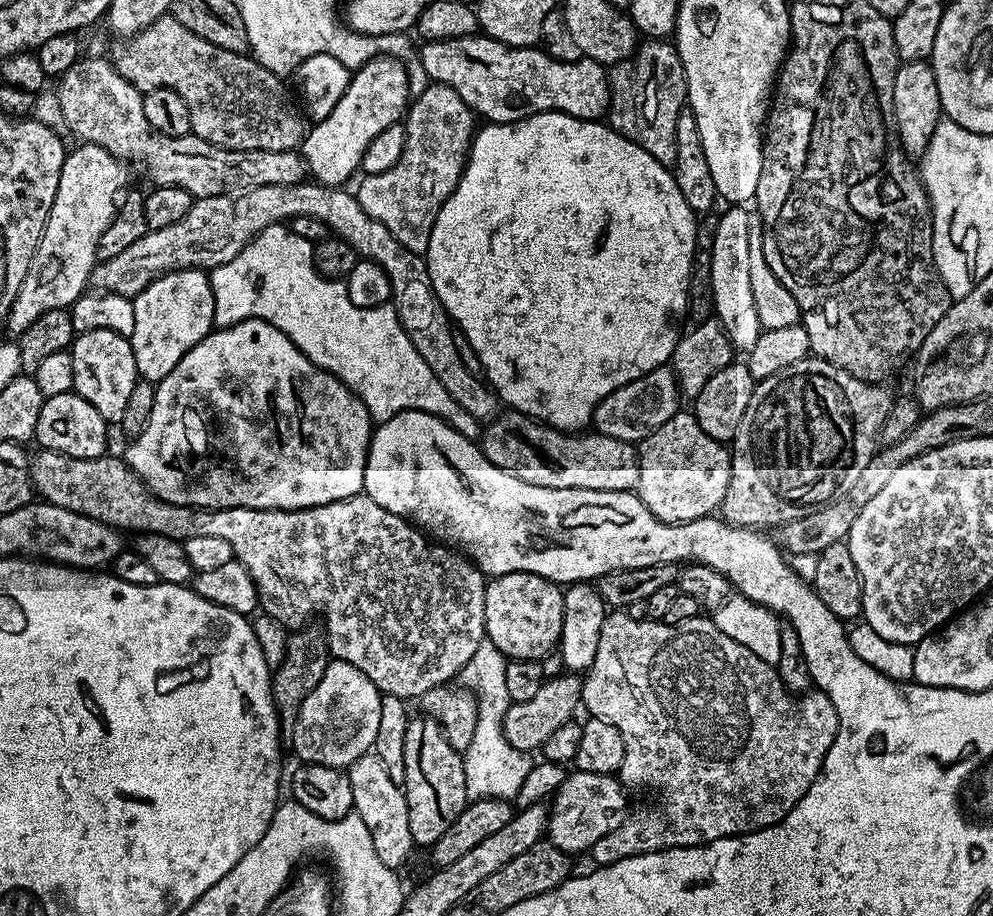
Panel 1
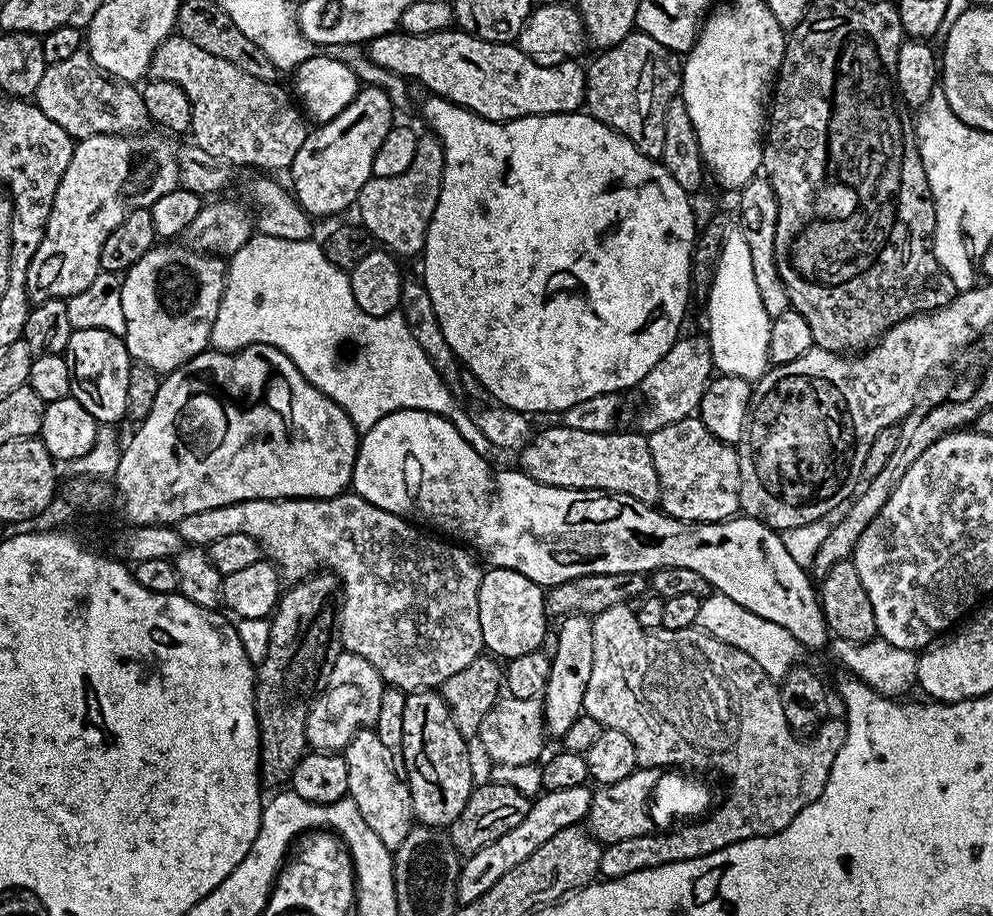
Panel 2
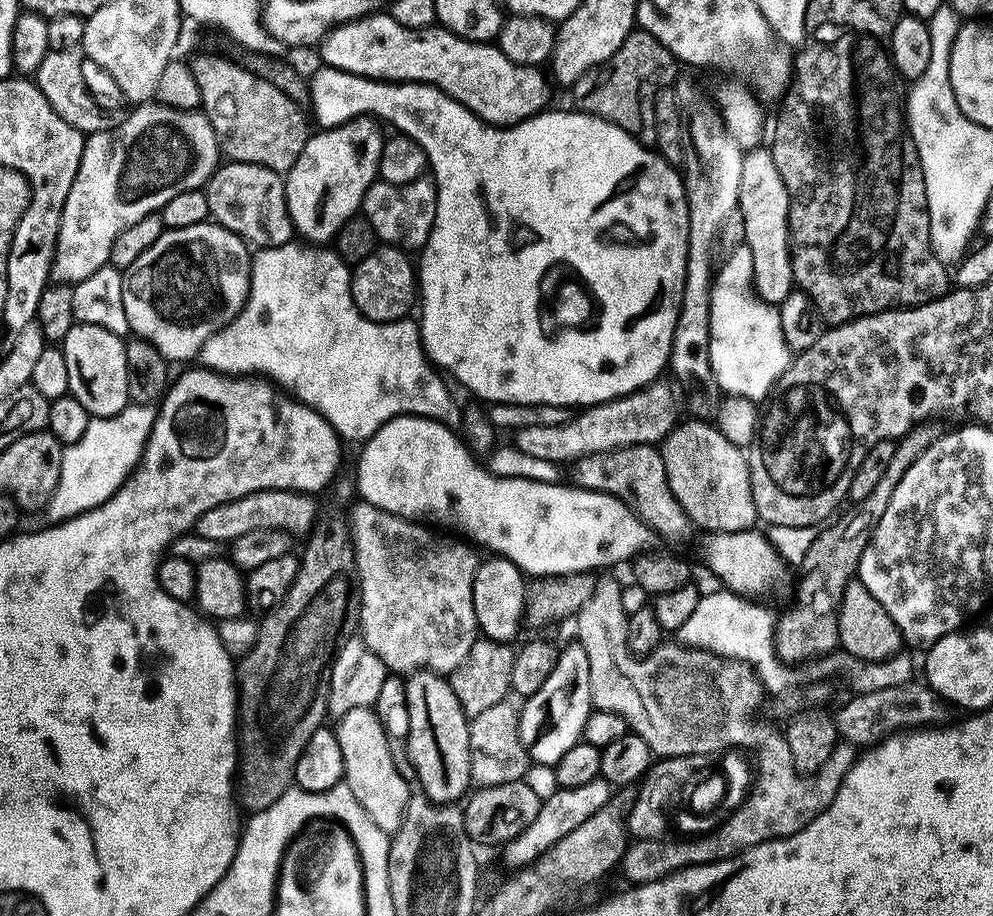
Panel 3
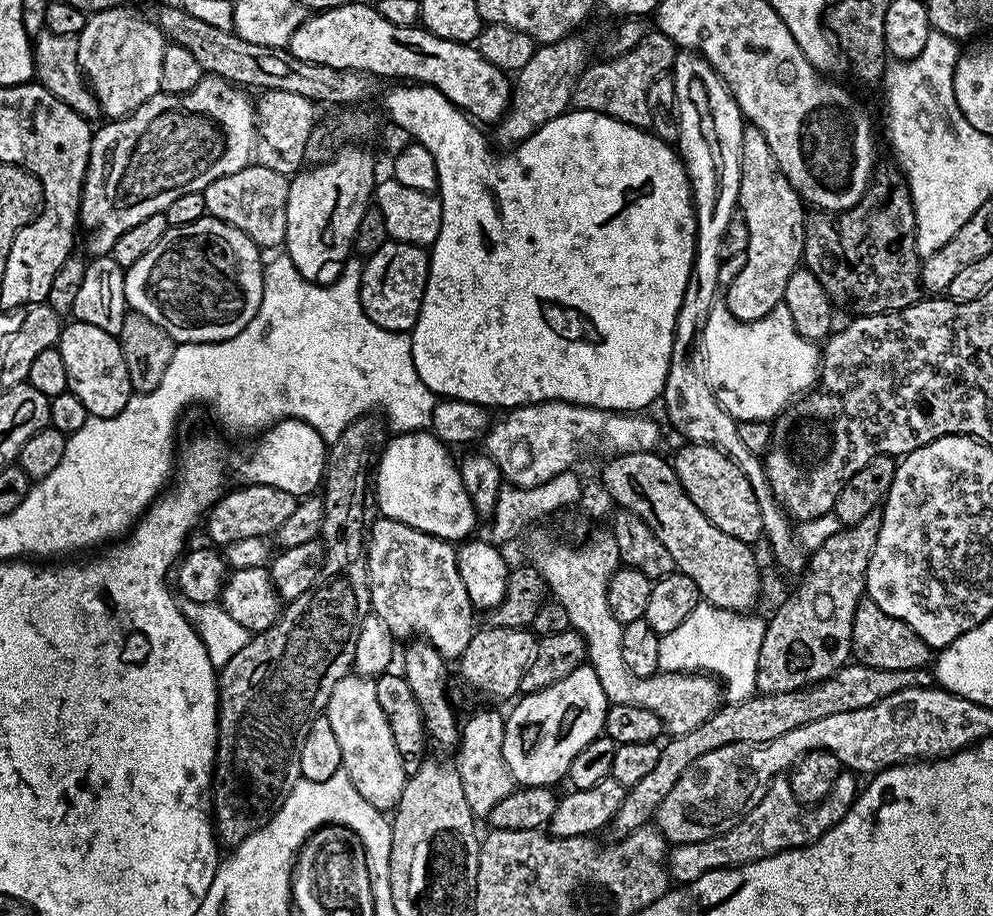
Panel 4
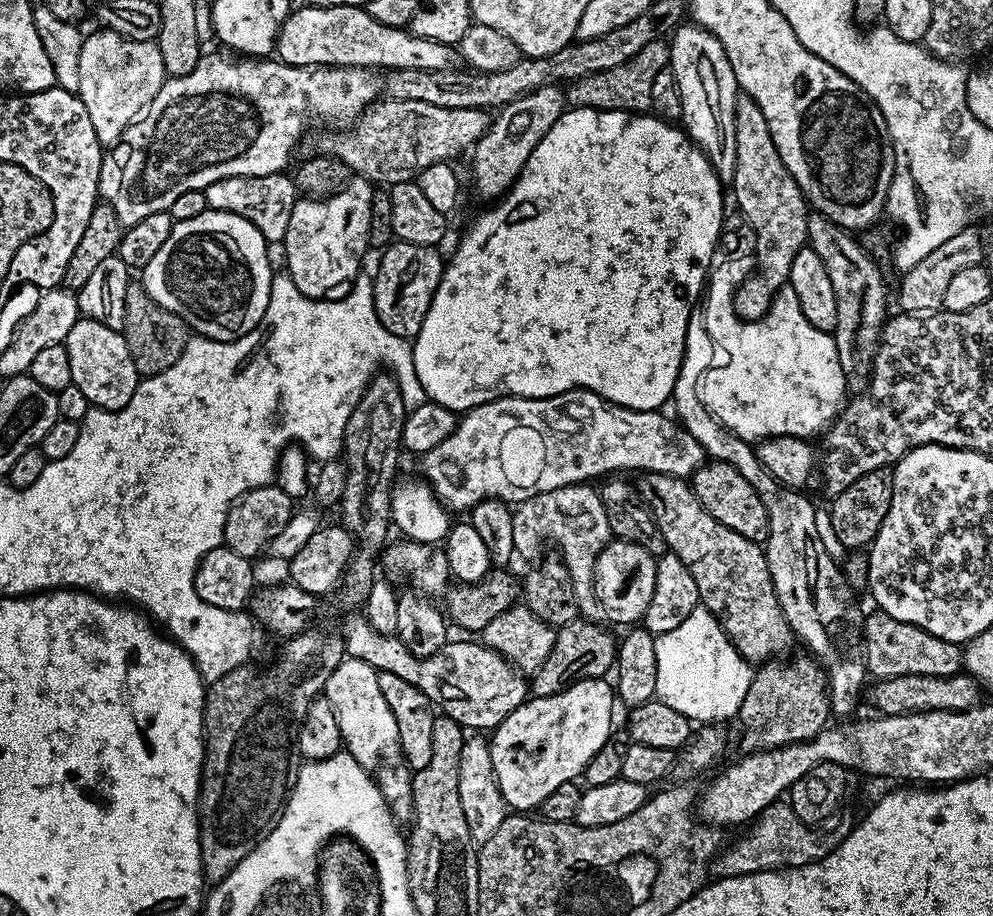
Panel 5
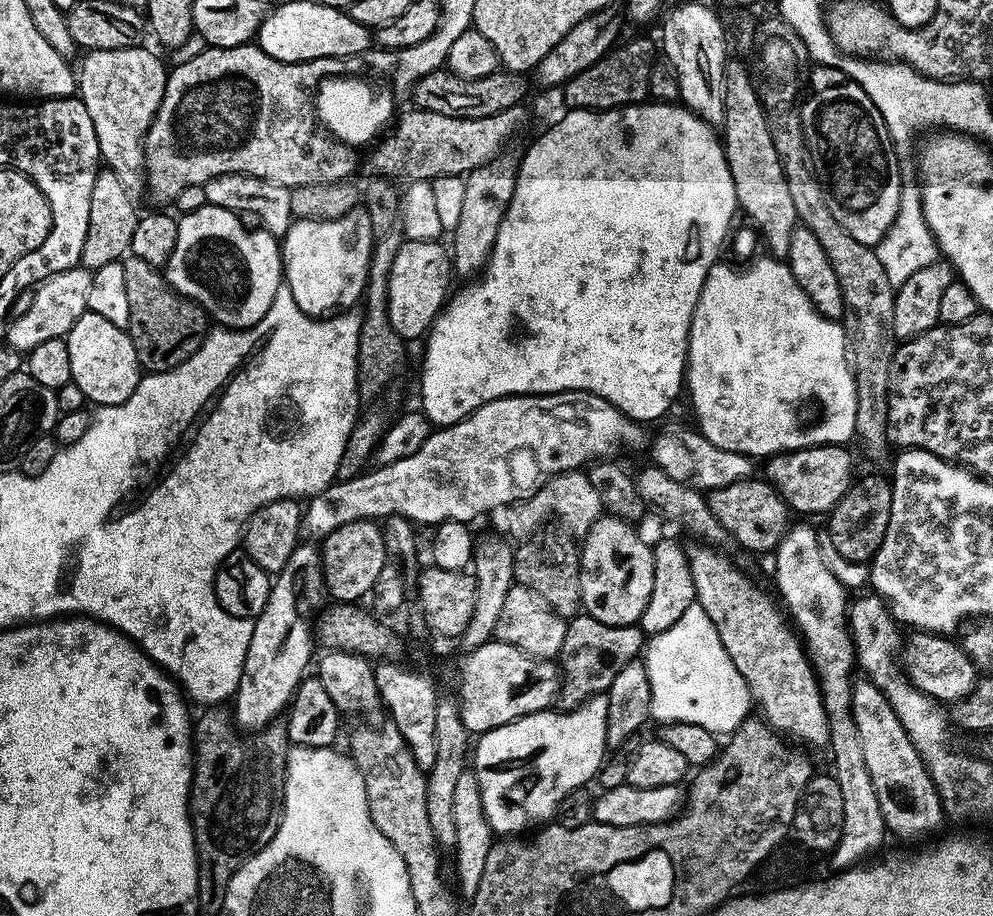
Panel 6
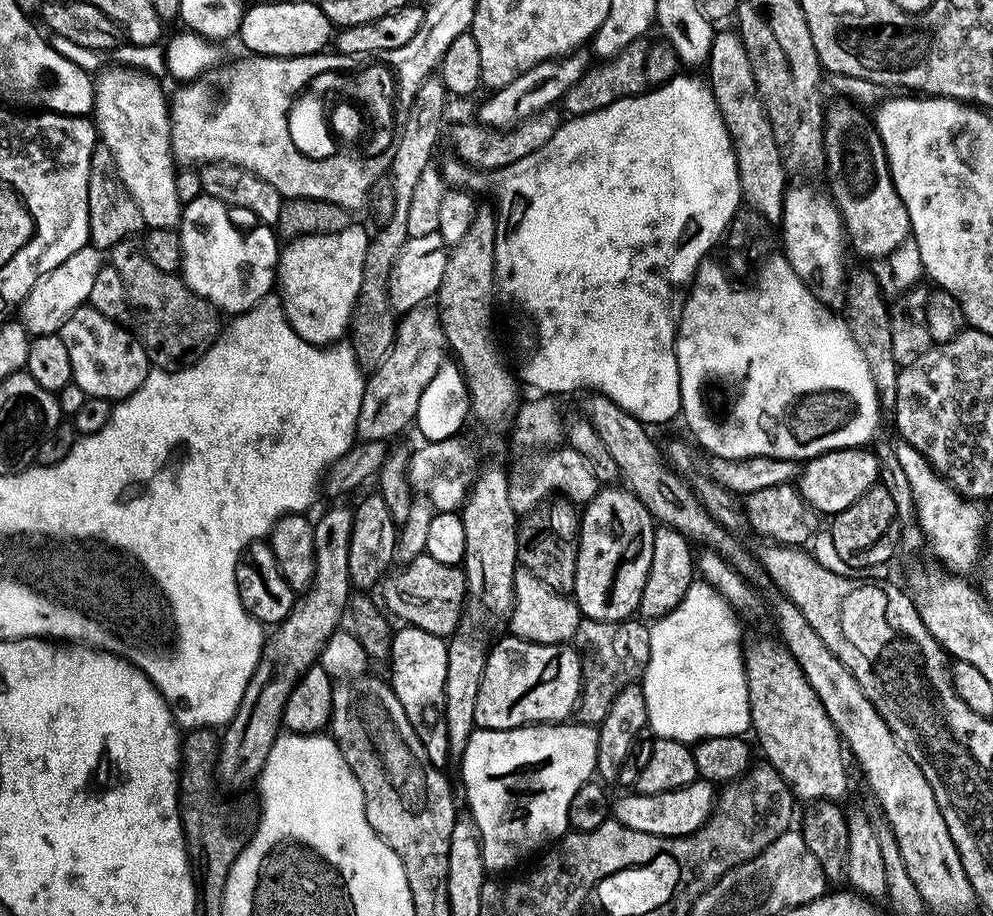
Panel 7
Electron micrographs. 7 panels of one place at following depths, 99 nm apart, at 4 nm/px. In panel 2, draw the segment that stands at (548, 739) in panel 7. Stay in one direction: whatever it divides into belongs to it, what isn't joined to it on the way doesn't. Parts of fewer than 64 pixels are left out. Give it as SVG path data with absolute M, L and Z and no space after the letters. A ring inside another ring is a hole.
M566 616L559 621L560 629L555 629L556 652L551 653L552 665L550 666L550 682L546 686L542 703L544 705L544 727L549 737L563 738L566 730L574 726L574 722L582 715L586 682L590 682L590 670L594 670L594 630L592 621L587 616Z

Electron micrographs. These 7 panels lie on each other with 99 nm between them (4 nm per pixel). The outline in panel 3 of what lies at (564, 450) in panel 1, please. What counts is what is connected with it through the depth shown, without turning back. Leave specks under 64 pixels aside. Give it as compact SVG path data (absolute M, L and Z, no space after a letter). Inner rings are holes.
M651 444L626 446L602 454L590 454L575 461L575 483L592 492L605 492L628 504L642 522L651 526L653 533L664 540L688 540L694 533L692 519L682 510L678 498L666 482L666 466L660 457L659 447Z

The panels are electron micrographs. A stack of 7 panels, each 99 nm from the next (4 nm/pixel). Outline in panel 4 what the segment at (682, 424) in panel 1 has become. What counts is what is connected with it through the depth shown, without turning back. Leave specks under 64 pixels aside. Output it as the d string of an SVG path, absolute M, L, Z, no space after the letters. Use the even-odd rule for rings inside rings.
M713 444L683 445L676 452L676 460L671 461L673 470L678 474L678 482L682 482L682 490L690 494L690 502L722 530L722 534L730 534L730 538L738 538L742 542L753 545L764 536L762 510L758 506L758 498L754 498L754 490L735 461Z

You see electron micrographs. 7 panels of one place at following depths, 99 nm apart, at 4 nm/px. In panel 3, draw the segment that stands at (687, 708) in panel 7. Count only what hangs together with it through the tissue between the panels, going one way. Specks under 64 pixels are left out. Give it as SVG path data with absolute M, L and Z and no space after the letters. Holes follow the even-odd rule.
M719 590L720 592L712 592L709 594L701 595L700 601L698 602L698 606L694 610L694 614L690 614L690 619L683 624L683 626L680 627L680 631L678 633L678 640L681 644L688 645L689 648L701 648L702 650L706 650L707 652L713 652L714 654L718 654L719 656L728 656L731 658L731 660L740 660L744 664L751 664L755 674L758 679L760 679L761 684L764 685L765 689L769 693L776 692L775 694L783 694L797 686L803 685L805 681L808 682L820 682L823 681L825 678L832 678L828 676L836 676L840 672L840 676L844 680L849 680L850 683L852 683L852 692L859 694L862 692L873 692L874 690L890 690L890 686L902 686L903 684L910 684L913 683L914 676L912 676L912 660L908 656L904 656L905 654L897 654L894 656L891 656L890 658L886 658L885 660L879 660L878 662L870 662L869 660L859 660L858 658L854 658L852 655L850 655L849 652L845 652L843 650L837 650L835 652L831 652L829 656L821 656L819 660L813 660L805 665L803 667L796 666L792 667L789 666L778 659L776 656L776 621L777 617L774 615L772 616L772 612L768 608L763 608L762 605L760 605L760 602L757 602L755 599L752 598L741 598L737 593L735 592L729 592L727 590Z

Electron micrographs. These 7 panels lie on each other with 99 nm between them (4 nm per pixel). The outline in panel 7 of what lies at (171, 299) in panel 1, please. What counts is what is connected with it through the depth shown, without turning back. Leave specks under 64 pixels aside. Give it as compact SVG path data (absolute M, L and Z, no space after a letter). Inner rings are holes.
M202 194L183 205L178 231L182 238L184 283L225 313L239 314L249 312L271 293L271 288L273 291L282 248L276 245L278 236L271 227L255 226L243 236L231 215L227 204Z

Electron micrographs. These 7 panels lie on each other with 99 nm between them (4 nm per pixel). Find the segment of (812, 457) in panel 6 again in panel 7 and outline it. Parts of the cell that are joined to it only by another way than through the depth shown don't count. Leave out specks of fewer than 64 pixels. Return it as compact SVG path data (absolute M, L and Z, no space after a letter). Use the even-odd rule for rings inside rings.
M867 447L839 448L821 456L815 456L801 467L798 491L805 504L817 514L835 514L854 506L866 490L877 487L880 479L880 459L875 451Z

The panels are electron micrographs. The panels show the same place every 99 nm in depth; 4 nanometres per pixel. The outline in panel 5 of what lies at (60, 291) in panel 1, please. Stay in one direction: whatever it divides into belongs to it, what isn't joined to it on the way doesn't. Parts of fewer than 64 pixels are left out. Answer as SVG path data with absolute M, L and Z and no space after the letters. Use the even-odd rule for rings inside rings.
M201 55L198 66L190 70L190 74L185 76L174 76L165 79L162 90L152 99L151 104L144 109L142 115L135 124L131 124L122 134L122 138L117 144L111 145L103 153L100 162L100 195L99 199L103 203L109 204L118 214L118 218L125 226L134 222L142 222L146 214L158 214L166 212L174 204L179 195L188 194L191 190L203 191L211 182L220 181L224 177L234 176L269 176L272 173L285 171L288 159L292 156L292 151L296 148L296 143L302 140L305 131L300 129L300 112L304 108L359 108L365 111L372 103L383 95L383 75L377 70L364 67L335 67L335 66L313 66L302 68L276 58L232 58L227 60L224 56Z

